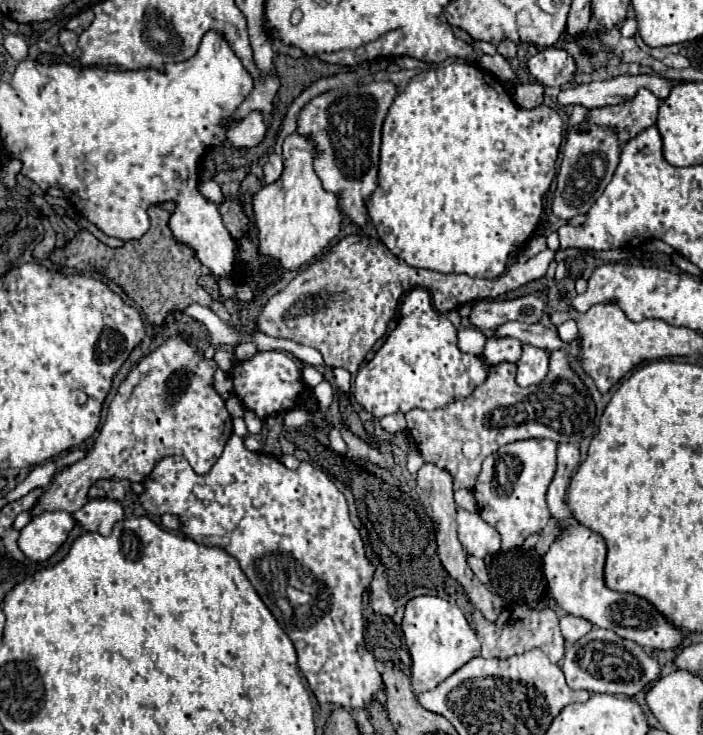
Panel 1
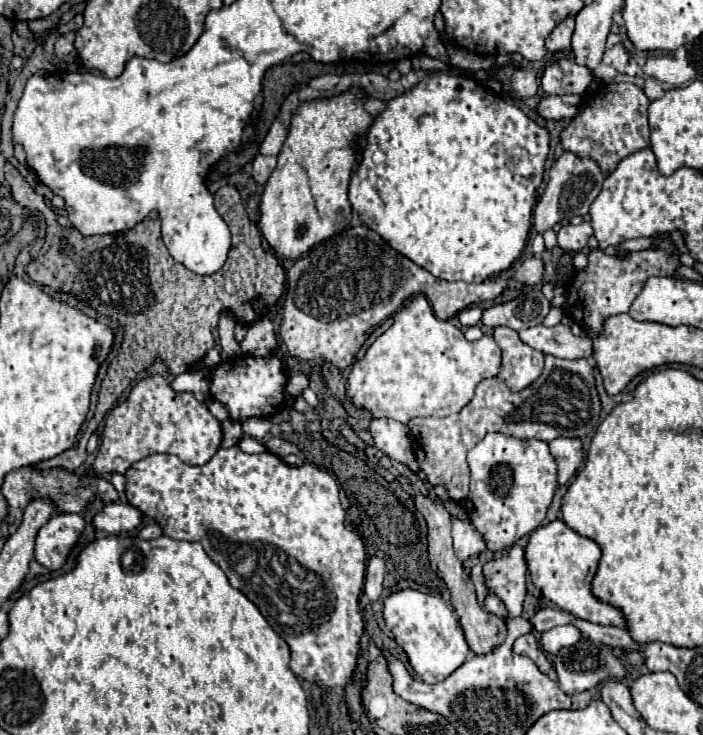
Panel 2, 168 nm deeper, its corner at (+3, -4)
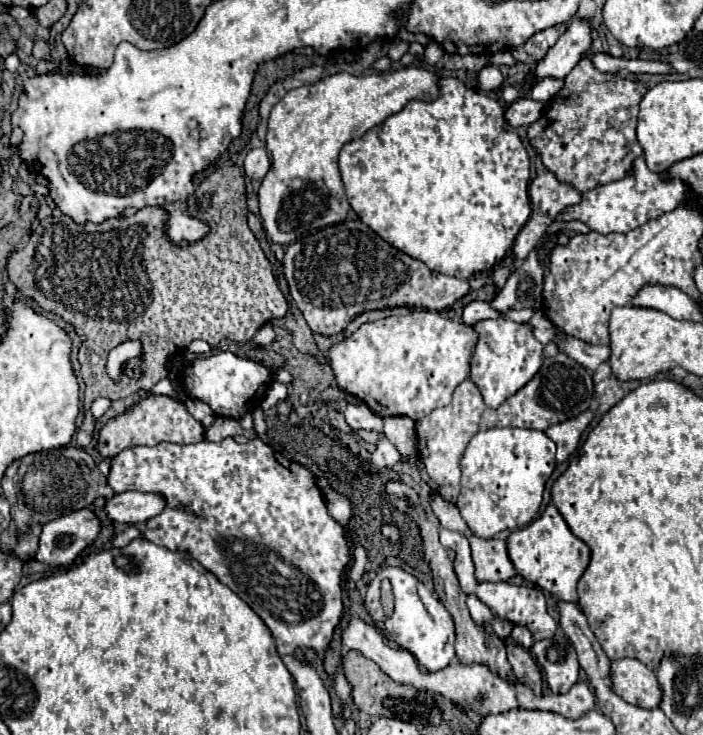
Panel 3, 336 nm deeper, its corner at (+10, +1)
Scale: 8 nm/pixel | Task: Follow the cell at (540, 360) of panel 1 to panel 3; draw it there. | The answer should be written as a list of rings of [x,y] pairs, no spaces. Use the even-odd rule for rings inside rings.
[[[502,316],[496,320],[482,320],[474,324],[474,330],[480,338],[472,356],[470,378],[480,388],[484,402],[490,408],[498,408],[506,398],[510,398],[510,394],[516,394],[540,370],[544,360],[544,346],[524,324],[516,324]]]

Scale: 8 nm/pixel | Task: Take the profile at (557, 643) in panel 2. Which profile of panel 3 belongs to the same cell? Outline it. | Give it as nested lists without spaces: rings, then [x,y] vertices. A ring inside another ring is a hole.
[[[514,626],[514,630],[512,630],[510,636],[512,636],[520,646],[532,648],[532,644],[534,644],[534,636],[532,636],[532,632],[530,632],[526,626]]]

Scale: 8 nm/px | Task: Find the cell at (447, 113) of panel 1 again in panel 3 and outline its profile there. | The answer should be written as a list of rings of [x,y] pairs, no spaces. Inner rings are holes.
[[[442,76],[438,80],[438,86],[440,86],[440,94],[438,94],[436,100],[432,100],[432,102],[410,100],[404,106],[404,110],[388,116],[382,124],[378,124],[372,130],[368,130],[360,140],[354,140],[354,142],[346,144],[342,148],[342,152],[340,152],[338,166],[340,166],[340,174],[342,174],[342,180],[344,180],[346,194],[348,194],[352,210],[380,238],[390,242],[394,248],[410,254],[412,258],[422,260],[434,272],[456,276],[456,278],[470,278],[476,272],[492,270],[506,256],[506,252],[512,248],[516,234],[520,232],[520,228],[530,218],[530,212],[532,212],[530,198],[528,198],[530,160],[528,160],[528,152],[526,152],[520,136],[506,126],[506,122],[504,122],[504,108],[498,104],[498,100],[494,100],[494,98],[486,96],[486,94],[480,94],[474,88],[466,88],[462,80],[452,78],[452,76],[446,76],[446,78]]]

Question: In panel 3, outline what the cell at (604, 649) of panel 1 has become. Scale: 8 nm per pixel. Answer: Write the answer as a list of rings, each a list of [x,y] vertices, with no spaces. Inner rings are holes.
[[[568,638],[538,640],[530,652],[546,674],[546,682],[554,694],[566,694],[578,682],[578,656]]]

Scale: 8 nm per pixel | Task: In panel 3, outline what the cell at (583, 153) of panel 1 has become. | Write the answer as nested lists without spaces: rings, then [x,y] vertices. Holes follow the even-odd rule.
[[[544,170],[538,174],[532,184],[528,186],[532,214],[524,228],[520,230],[516,244],[514,244],[514,256],[526,258],[532,248],[536,248],[538,240],[544,236],[546,228],[554,222],[554,218],[568,206],[576,206],[582,200],[582,194],[556,178],[554,172]]]

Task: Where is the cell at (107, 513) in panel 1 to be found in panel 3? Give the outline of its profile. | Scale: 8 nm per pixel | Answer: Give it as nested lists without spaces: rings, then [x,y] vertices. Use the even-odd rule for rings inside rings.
[[[122,492],[106,502],[106,514],[118,524],[140,524],[164,510],[164,498],[158,494]]]

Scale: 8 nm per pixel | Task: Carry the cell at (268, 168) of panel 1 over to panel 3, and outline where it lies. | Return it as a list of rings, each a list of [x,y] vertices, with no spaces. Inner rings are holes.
[[[254,148],[246,154],[246,160],[244,160],[244,172],[248,178],[252,180],[262,180],[266,176],[270,168],[270,158],[268,158],[268,152],[266,148]]]

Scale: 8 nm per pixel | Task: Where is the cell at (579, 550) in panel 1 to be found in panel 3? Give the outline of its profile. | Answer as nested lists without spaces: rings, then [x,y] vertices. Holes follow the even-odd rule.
[[[550,504],[528,526],[512,532],[508,536],[508,554],[516,572],[522,574],[528,582],[536,584],[544,592],[550,592],[562,602],[578,604],[576,584],[590,562],[590,548],[570,532],[568,524],[564,522],[556,506]]]

